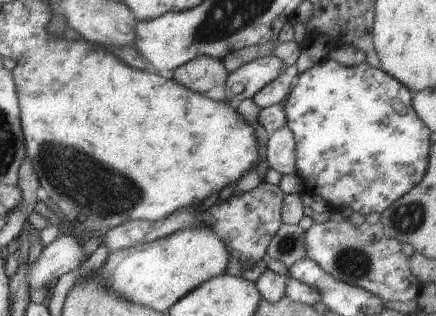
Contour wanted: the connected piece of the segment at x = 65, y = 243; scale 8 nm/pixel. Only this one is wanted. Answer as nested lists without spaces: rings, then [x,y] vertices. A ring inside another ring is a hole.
[[[61,234],[52,242],[43,246],[40,255],[29,265],[27,272],[27,290],[43,287],[53,283],[59,276],[74,270],[86,260],[82,243],[76,237]]]

